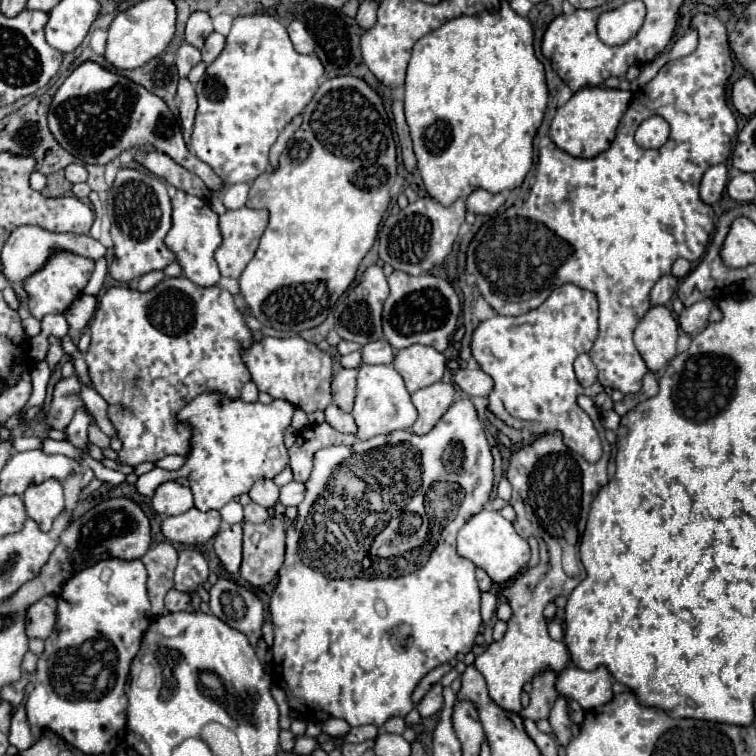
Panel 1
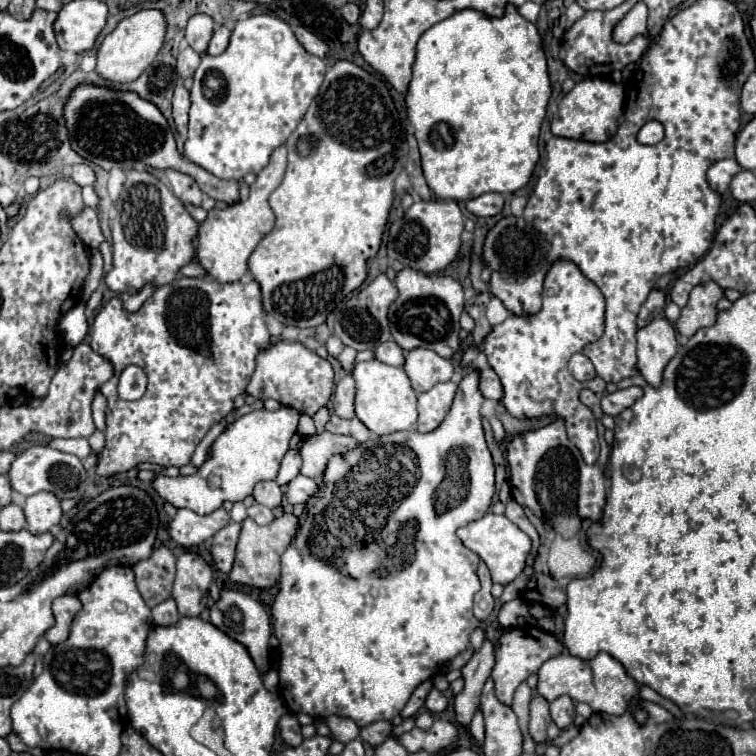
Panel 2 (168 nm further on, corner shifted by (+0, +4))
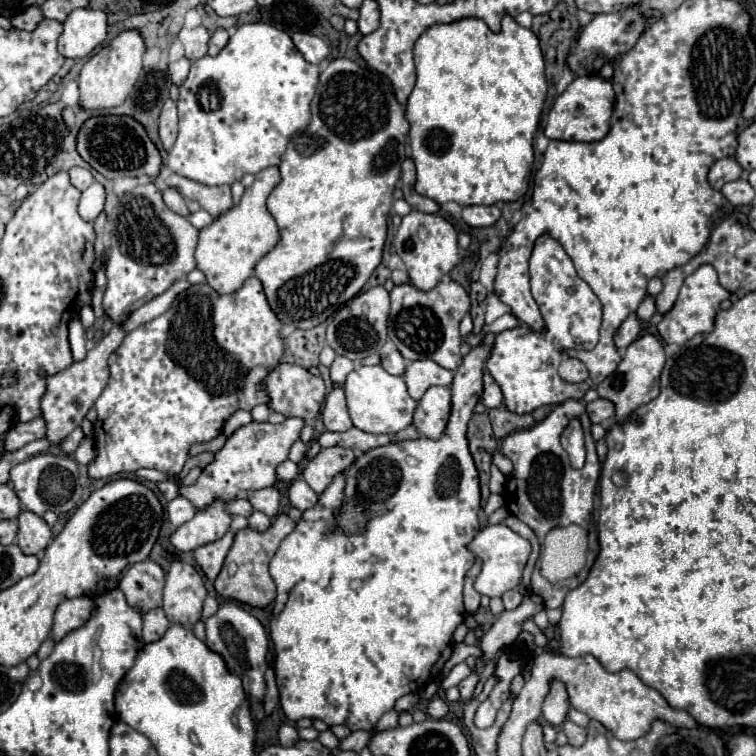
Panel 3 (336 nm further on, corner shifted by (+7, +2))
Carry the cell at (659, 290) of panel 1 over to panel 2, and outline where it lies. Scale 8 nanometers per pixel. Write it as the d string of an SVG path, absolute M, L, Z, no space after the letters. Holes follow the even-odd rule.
M653 289L647 297L647 301L643 303L641 311L639 311L639 317L637 317L637 325L643 327L647 325L653 317L657 315L663 315L663 309L665 309L665 299L667 299L667 293L663 289Z

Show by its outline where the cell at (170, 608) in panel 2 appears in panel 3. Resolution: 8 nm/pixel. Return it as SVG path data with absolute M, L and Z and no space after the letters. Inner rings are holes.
M152 609L144 615L144 631L142 631L142 639L144 643L152 643L152 641L158 641L166 629L170 627L166 615L162 609Z

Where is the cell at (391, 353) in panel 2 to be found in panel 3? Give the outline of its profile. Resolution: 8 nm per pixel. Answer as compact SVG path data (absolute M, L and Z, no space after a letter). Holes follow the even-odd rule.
M392 351L390 355L382 357L382 367L390 373L390 375L404 375L404 369L406 369L406 359L398 353L398 351Z

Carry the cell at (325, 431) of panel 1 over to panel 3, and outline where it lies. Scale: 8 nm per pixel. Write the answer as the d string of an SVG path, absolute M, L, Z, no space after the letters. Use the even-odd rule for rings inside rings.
M344 447L322 449L314 457L314 461L308 461L304 465L302 477L320 495L338 473L344 473L354 463L354 459L356 455L352 449L344 449Z

